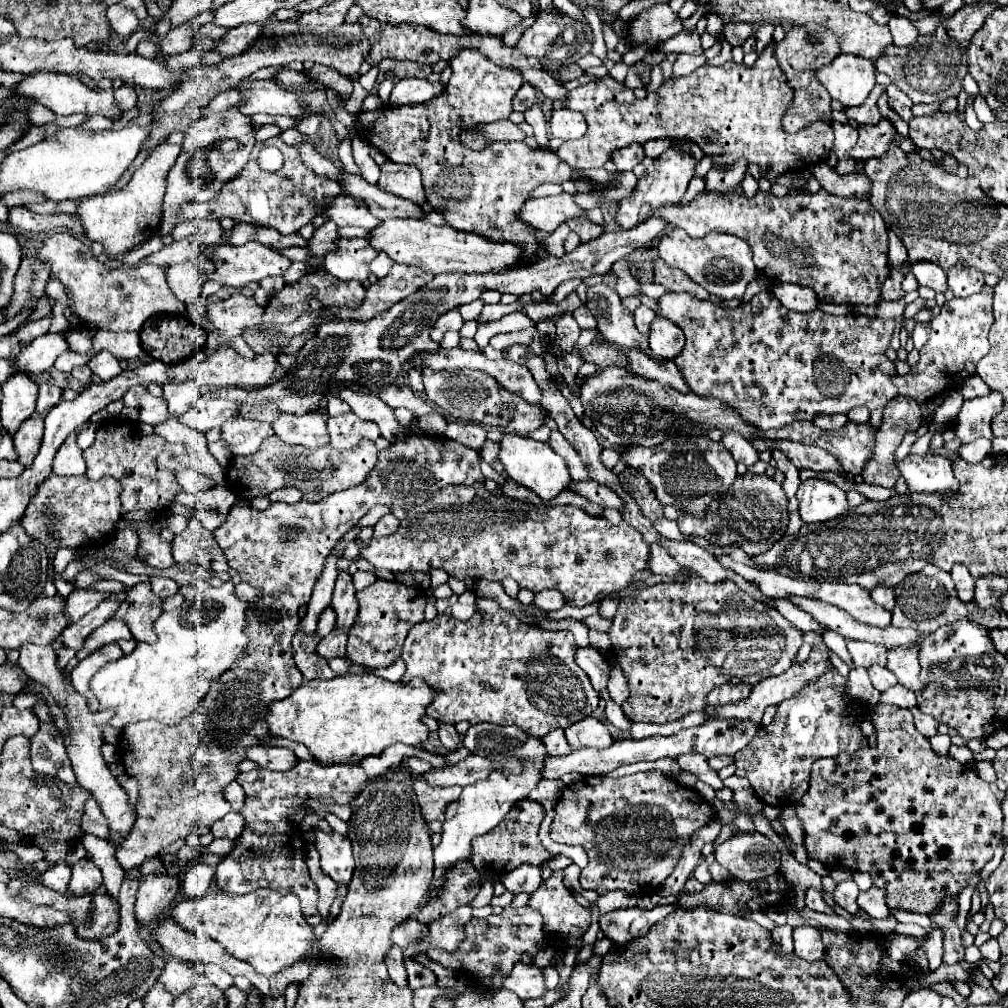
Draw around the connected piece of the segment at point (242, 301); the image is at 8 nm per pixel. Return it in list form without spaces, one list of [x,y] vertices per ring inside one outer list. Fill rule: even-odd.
[[[240,293],[232,295],[226,301],[208,305],[210,321],[226,337],[242,335],[242,331],[246,327],[260,325],[262,313],[264,313],[264,307],[258,305],[254,301],[254,297],[246,297],[246,295],[240,295]]]

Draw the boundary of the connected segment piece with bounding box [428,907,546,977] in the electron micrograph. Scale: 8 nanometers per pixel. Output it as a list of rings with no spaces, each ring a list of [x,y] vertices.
[[[530,907],[520,909],[504,909],[498,915],[488,915],[482,919],[472,919],[464,929],[464,939],[460,941],[458,951],[444,953],[440,949],[430,949],[428,957],[436,963],[464,971],[474,977],[488,977],[496,975],[494,969],[502,969],[502,973],[508,973],[516,961],[520,961],[520,955],[526,951],[530,955],[536,955],[540,949],[546,947],[546,935],[542,929],[542,915]]]

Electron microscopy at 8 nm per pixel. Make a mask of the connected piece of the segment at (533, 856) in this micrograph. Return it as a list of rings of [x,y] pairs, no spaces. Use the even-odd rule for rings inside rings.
[[[529,798],[518,801],[500,822],[490,832],[474,838],[472,841],[472,855],[480,855],[486,861],[486,869],[492,873],[508,873],[510,869],[522,865],[522,863],[542,864],[549,856],[547,850],[538,838],[538,827],[544,819],[544,809],[536,801]],[[508,863],[514,863],[514,867],[508,867]]]

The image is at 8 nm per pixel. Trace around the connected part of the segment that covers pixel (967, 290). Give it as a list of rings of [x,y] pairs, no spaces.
[[[950,269],[948,271],[948,287],[954,297],[970,297],[980,293],[984,287],[984,275],[976,269]]]

